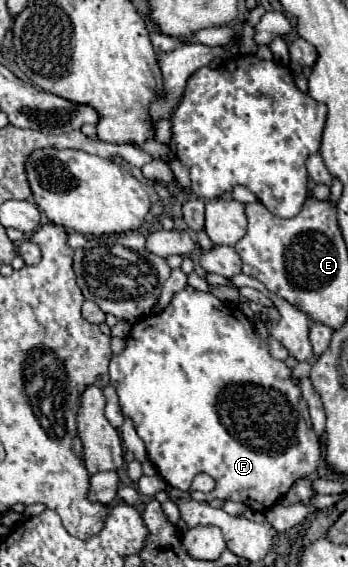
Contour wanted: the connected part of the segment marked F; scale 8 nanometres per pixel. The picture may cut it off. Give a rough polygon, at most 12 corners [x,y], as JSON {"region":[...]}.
{"region":[[187,286],[109,364],[169,486],[263,512],[321,460],[285,362]]}

